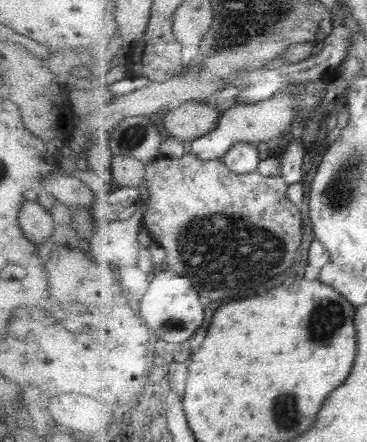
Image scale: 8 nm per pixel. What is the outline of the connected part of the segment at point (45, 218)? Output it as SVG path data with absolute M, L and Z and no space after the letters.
M27 200L19 208L17 222L21 233L35 248L51 237L55 226L46 208Z

